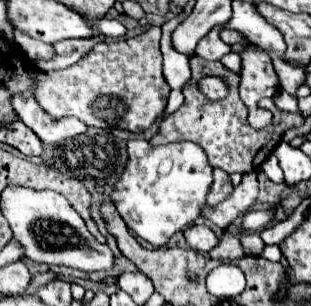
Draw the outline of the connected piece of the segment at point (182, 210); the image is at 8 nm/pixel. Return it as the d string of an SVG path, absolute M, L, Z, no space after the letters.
M131 138L127 142L127 156L127 164L113 184L111 200L135 236L161 248L173 234L187 230L201 216L213 184L213 168L207 162L205 150L195 142L151 146L145 138Z

